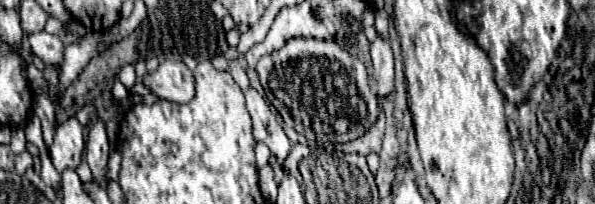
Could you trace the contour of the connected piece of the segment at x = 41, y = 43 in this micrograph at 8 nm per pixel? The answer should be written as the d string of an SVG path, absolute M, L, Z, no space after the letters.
M38 32L38 34L30 34L28 38L30 38L32 52L34 52L46 66L56 66L56 68L62 66L66 44L60 40L60 36L48 34L48 32Z

